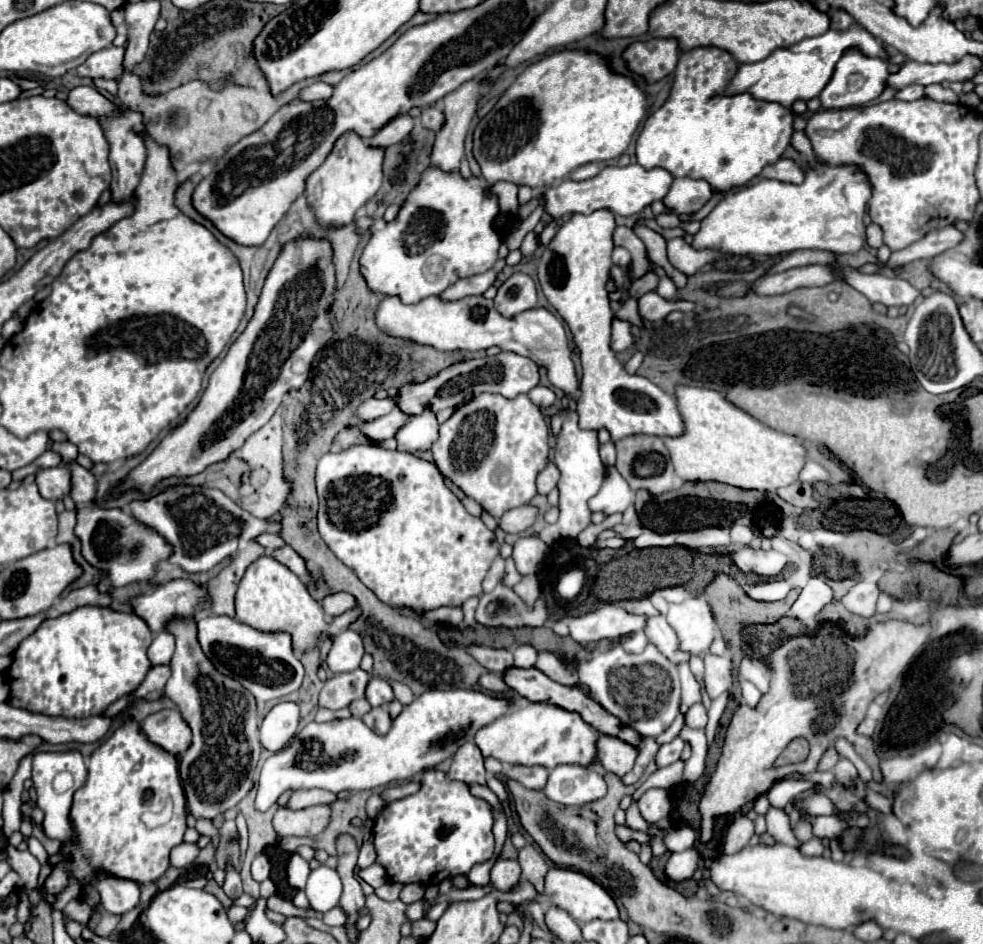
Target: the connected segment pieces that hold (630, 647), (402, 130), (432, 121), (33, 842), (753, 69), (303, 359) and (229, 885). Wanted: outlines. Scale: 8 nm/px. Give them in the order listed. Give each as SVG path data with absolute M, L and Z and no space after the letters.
M632 635L632 637L624 639L624 649L630 651L630 653L638 653L646 645L648 645L648 639L644 635Z
M398 115L394 117L392 121L388 121L372 139L370 139L370 145L376 145L376 147L390 147L394 143L402 143L410 131L416 127L416 119L410 117L410 115Z
M434 105L434 107L424 107L422 113L420 113L420 123L422 127L426 129L434 129L438 131L444 123L444 115L442 115L442 107L440 105Z
M30 837L26 843L28 843L28 851L30 851L40 863L46 863L46 861L48 861L48 853L46 853L46 849L42 847L42 843L40 843L38 839Z
M852 23L852 27L846 31L828 29L826 33L818 35L818 37L808 37L796 45L776 49L774 53L770 53L766 59L762 59L758 63L740 65L736 71L736 77L730 81L726 93L732 95L732 93L748 91L756 99L776 101L784 107L792 107L792 103L798 99L808 101L810 97L816 97L824 89L824 85L830 81L836 61L842 57L844 49L848 49L848 47L856 47L864 55L870 55L870 57L880 57L880 59L888 57L886 45L882 41L878 41L858 23Z
M298 237L288 241L274 261L254 315L246 329L230 345L222 363L210 375L210 383L196 409L174 427L160 445L130 471L124 487L150 491L160 479L170 475L188 477L208 465L224 461L244 441L270 421L284 393L302 387L310 377L316 353L332 337L328 303L336 289L332 245L322 239Z
M226 859L226 881L224 881L222 889L224 889L224 893L226 893L230 899L238 899L238 897L244 893L244 891L242 891L240 875L238 875L238 871L234 869L234 865L232 865L230 859Z

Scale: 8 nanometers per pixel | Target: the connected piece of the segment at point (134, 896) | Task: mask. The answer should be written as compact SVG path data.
M100 875L96 881L96 889L100 893L102 907L112 915L126 915L136 909L140 901L140 885L134 881Z

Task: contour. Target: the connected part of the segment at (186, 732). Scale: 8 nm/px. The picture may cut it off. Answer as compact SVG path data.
M162 709L148 715L142 721L142 731L154 745L172 755L182 755L190 745L190 727L176 709Z

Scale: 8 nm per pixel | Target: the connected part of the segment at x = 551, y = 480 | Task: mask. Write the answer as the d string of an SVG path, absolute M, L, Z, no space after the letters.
M548 463L542 469L542 473L538 475L538 493L540 495L548 495L556 487L558 477L560 477L560 471L556 469L556 465L554 463Z

